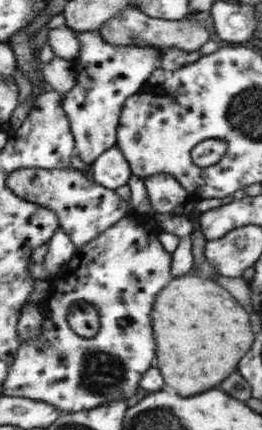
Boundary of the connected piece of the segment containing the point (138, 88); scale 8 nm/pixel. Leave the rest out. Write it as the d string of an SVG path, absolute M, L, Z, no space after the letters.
M101 30L77 32L77 39L81 42L81 55L74 63L77 85L63 102L76 138L78 157L85 164L92 165L107 149L117 146L124 103L143 91L153 71L158 69L161 51L149 46L113 45L101 35Z

